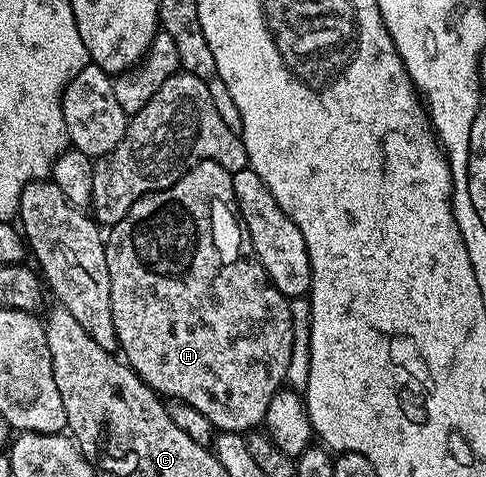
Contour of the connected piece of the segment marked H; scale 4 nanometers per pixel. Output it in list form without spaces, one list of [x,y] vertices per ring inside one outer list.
[[[208,159],[196,163],[182,179],[175,181],[175,185],[162,191],[152,191],[149,195],[136,199],[131,209],[127,209],[123,221],[116,223],[108,232],[105,252],[107,273],[111,277],[111,317],[115,317],[117,346],[129,368],[158,395],[178,399],[199,409],[199,413],[203,413],[203,417],[207,417],[207,421],[211,421],[211,425],[218,432],[249,433],[260,428],[265,421],[267,405],[271,405],[271,397],[275,397],[275,393],[282,390],[286,382],[287,365],[291,361],[291,353],[295,346],[293,311],[289,308],[292,307],[290,300],[286,299],[283,293],[279,293],[279,289],[275,289],[263,265],[253,253],[245,224],[237,214],[237,198],[231,172],[223,169],[223,165]]]

